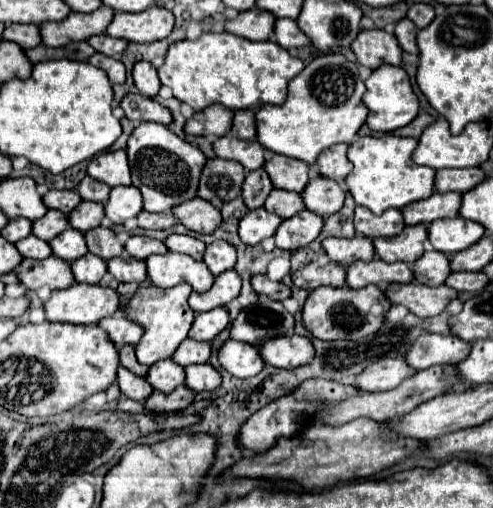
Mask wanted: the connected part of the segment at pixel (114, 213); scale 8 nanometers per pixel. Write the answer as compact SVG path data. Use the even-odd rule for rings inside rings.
M116 186L112 188L104 210L114 224L124 224L128 218L142 212L142 194L136 186Z

